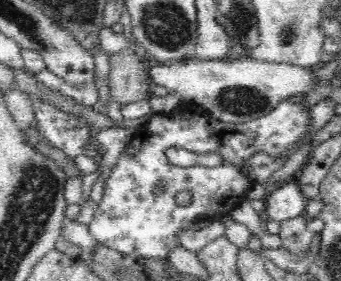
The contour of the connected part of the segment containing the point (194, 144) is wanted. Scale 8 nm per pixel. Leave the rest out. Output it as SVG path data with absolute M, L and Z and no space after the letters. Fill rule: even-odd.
M306 86L306 90L295 91L294 94L288 94L286 98L279 100L278 104L271 110L270 113L264 114L260 118L254 120L248 120L246 122L222 122L221 119L214 119L211 111L197 103L183 103L180 104L171 112L158 113L155 114L144 126L136 130L137 135L139 135L140 140L140 151L139 152L126 152L126 149L122 150L119 154L117 163L115 164L112 171L103 182L103 197L100 204L94 211L94 217L89 222L90 234L94 235L102 245L106 245L112 250L121 252L126 255L134 255L138 257L151 258L151 259L168 259L169 254L172 250L177 249L181 246L181 236L187 230L192 230L192 224L202 218L208 218L212 221L220 220L224 215L227 217L231 216L231 212L244 200L247 199L247 194L252 190L254 184L256 184L256 179L252 177L252 169L254 158L259 156L266 156L270 158L272 162L287 162L291 155L294 154L300 146L305 144L310 144L310 140L314 138L316 134L317 123L313 122L313 106L310 107L306 102L306 93L311 90L311 86ZM170 149L184 149L186 151L192 151L196 154L204 154L210 151L216 151L220 154L223 160L221 166L216 166L215 168L203 168L202 166L178 166L172 162L169 162L168 151Z

